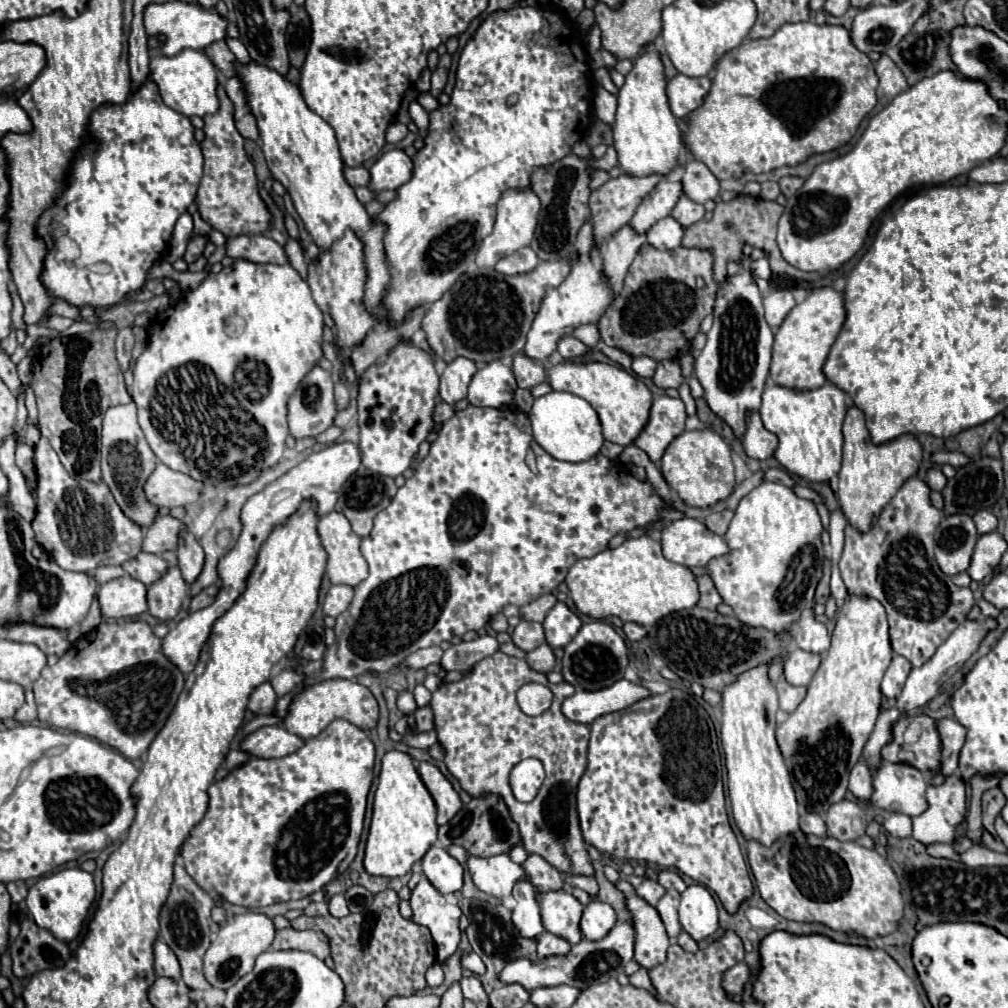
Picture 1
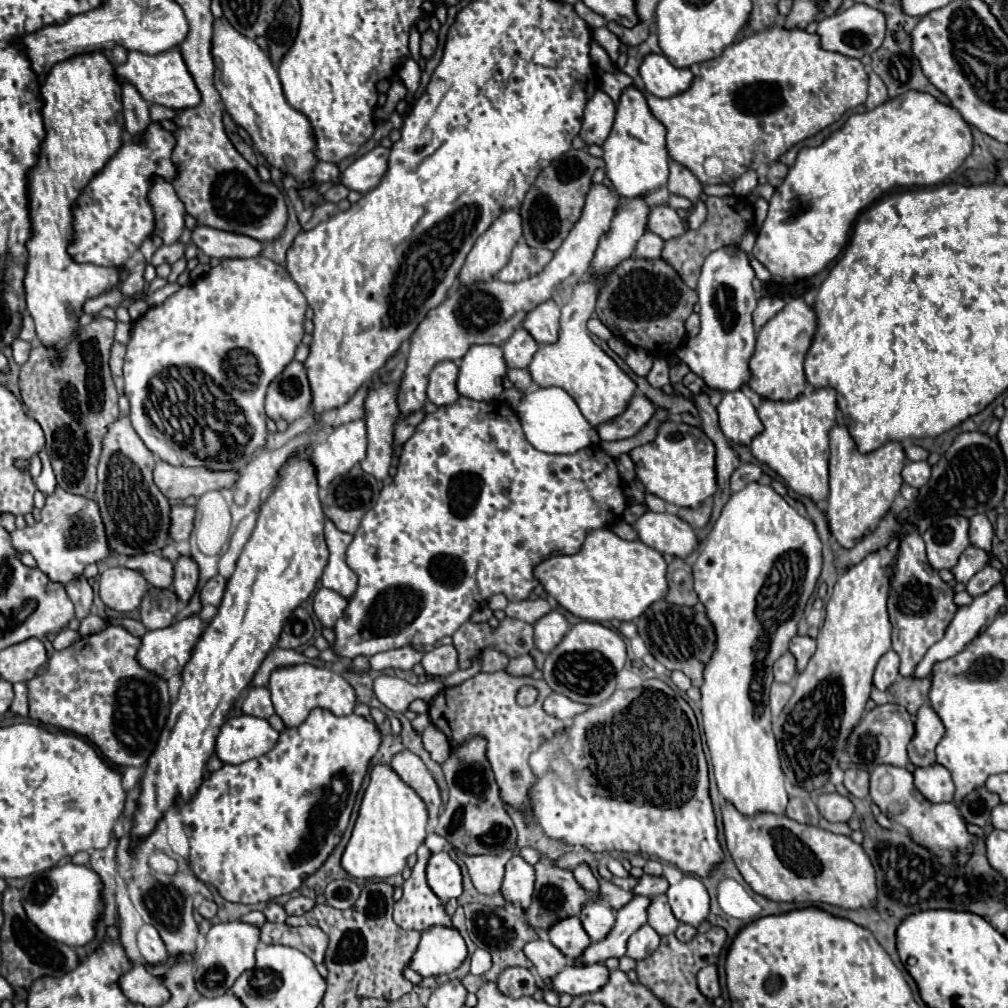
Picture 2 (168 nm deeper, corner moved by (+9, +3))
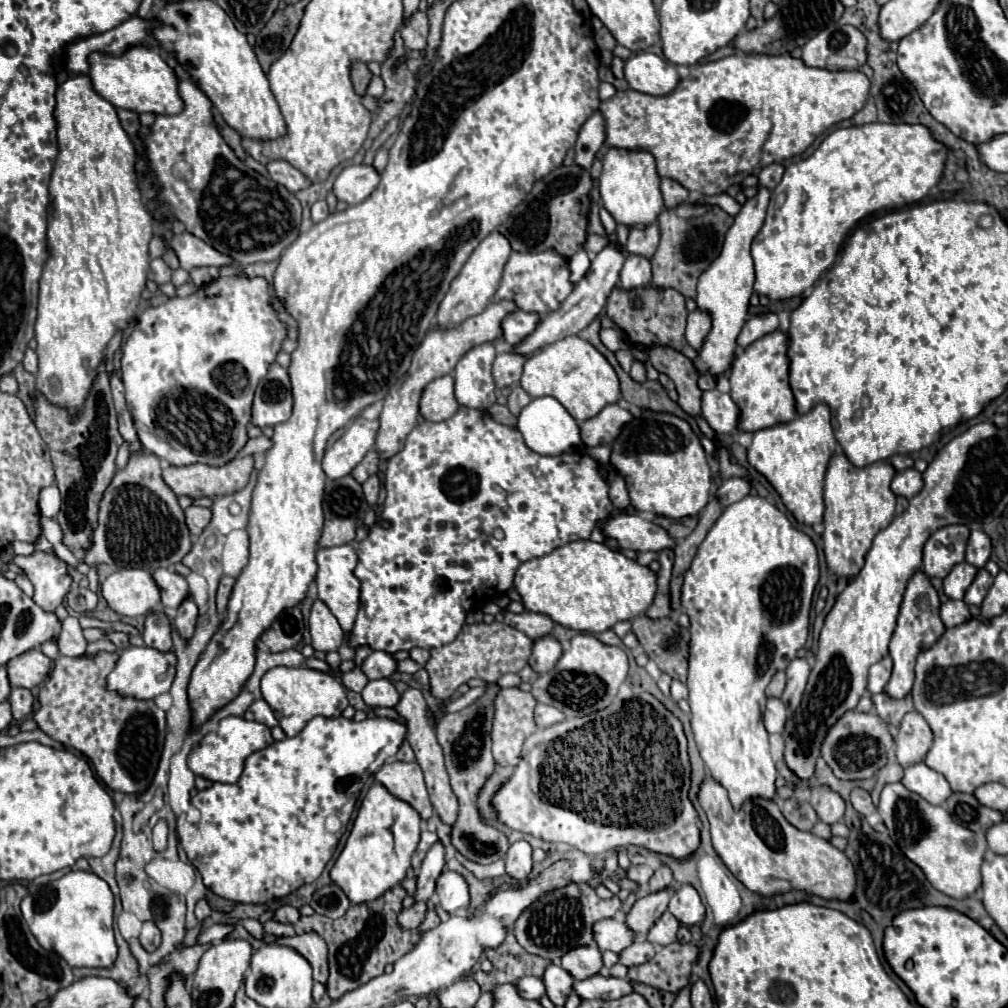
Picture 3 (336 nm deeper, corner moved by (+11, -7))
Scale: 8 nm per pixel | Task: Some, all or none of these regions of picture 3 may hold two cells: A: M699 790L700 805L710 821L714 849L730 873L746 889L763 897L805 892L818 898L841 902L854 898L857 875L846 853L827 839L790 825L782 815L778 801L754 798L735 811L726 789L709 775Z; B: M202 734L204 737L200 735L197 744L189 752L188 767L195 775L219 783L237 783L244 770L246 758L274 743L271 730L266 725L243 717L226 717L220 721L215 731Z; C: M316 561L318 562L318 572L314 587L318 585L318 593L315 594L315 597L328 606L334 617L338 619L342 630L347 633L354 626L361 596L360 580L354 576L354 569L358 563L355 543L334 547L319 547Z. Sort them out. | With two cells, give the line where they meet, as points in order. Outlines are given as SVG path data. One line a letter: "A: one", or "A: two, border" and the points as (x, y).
A: one
B: one
C: one

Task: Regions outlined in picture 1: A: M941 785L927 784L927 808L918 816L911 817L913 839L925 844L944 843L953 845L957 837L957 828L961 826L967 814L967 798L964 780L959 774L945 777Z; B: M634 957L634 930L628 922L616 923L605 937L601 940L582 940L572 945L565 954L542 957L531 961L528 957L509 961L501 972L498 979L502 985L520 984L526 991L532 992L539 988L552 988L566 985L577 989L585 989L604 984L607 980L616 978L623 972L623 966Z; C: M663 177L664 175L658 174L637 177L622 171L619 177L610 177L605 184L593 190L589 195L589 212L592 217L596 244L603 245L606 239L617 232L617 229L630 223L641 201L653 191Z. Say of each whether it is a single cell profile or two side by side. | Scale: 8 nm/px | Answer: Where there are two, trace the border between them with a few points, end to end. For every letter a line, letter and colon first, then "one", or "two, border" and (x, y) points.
A: one
B: one
C: one

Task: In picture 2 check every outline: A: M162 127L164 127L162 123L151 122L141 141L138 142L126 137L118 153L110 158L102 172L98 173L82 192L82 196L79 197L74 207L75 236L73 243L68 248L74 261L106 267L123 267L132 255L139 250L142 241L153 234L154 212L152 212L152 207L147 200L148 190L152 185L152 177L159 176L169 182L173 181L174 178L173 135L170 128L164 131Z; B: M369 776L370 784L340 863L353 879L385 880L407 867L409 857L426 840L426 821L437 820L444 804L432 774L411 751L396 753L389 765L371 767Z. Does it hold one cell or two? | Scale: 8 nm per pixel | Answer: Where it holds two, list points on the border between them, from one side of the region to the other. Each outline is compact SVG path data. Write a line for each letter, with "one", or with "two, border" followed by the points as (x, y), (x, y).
A: one
B: two, border (388, 766), (419, 796), (424, 803), (430, 820)

